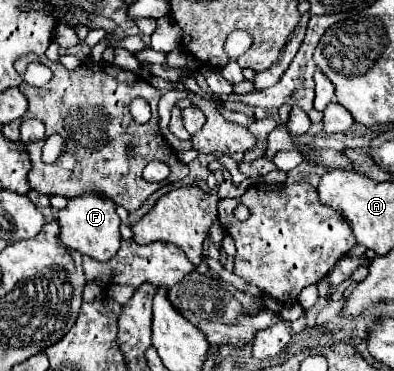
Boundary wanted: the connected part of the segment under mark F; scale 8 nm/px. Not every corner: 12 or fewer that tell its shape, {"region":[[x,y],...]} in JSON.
{"region":[[100,193],[58,213],[64,245],[96,261],[120,249],[116,203]]}

